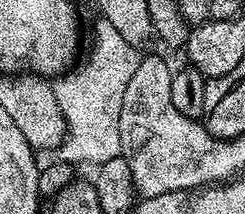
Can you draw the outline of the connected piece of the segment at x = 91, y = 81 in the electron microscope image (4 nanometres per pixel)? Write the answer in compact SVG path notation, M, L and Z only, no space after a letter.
M98 17L96 21L86 60L80 59L51 84L67 123L68 137L55 150L56 159L65 163L78 164L77 162L83 161L91 164L90 166L98 166L101 162L122 155L122 121L119 112L125 89L137 70L141 54L111 22L103 17Z

